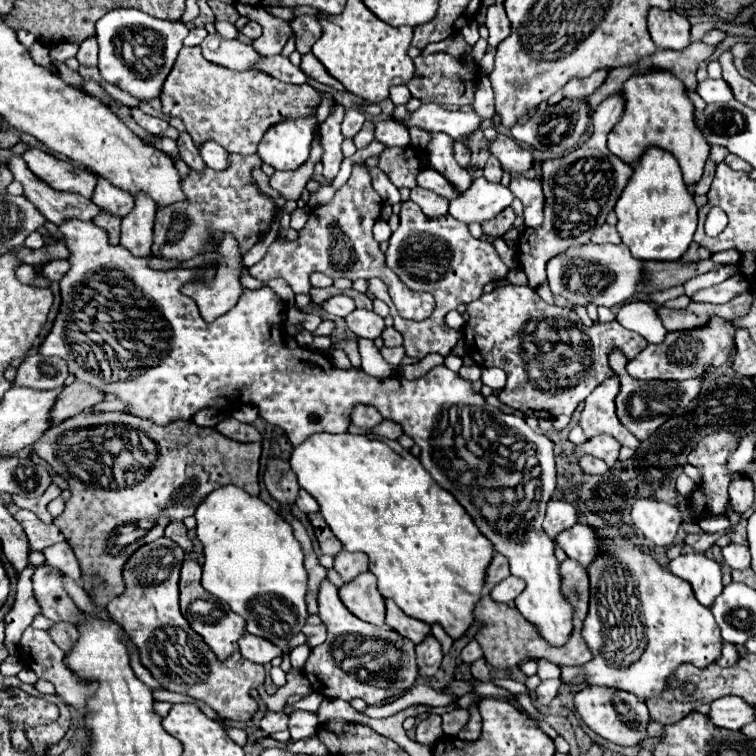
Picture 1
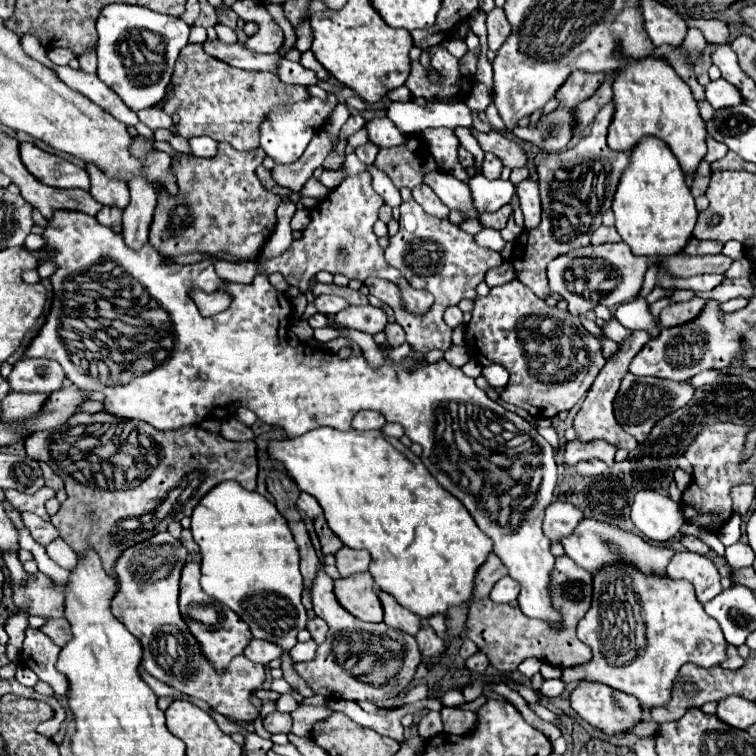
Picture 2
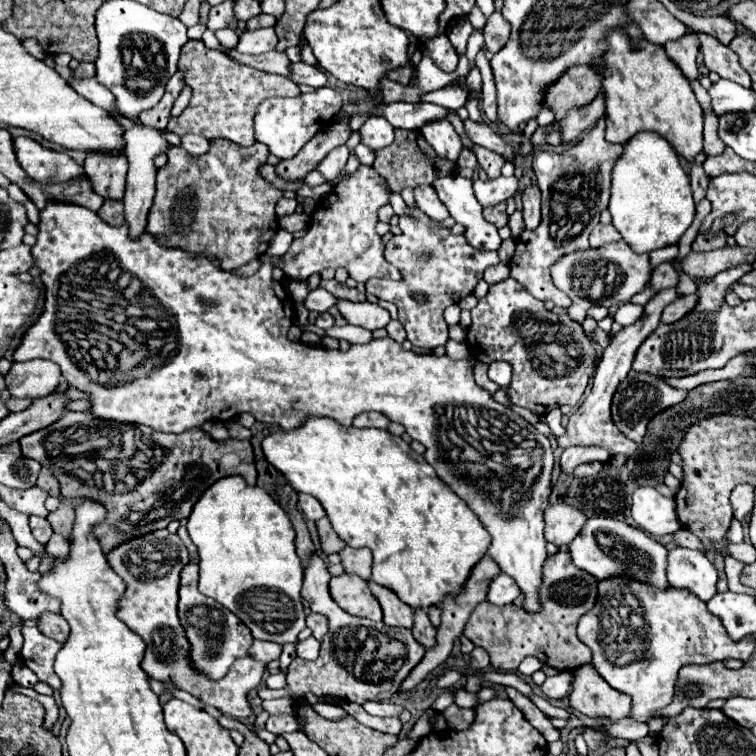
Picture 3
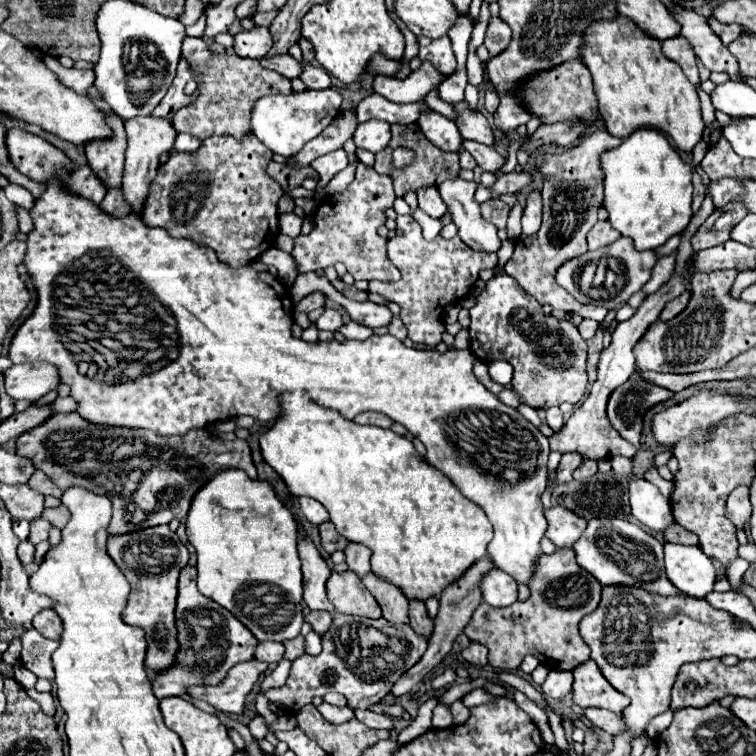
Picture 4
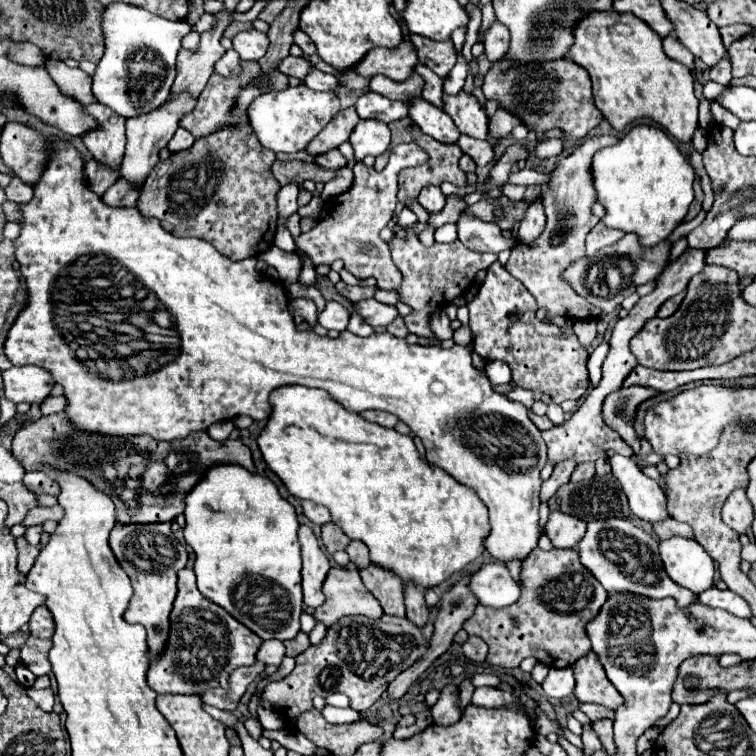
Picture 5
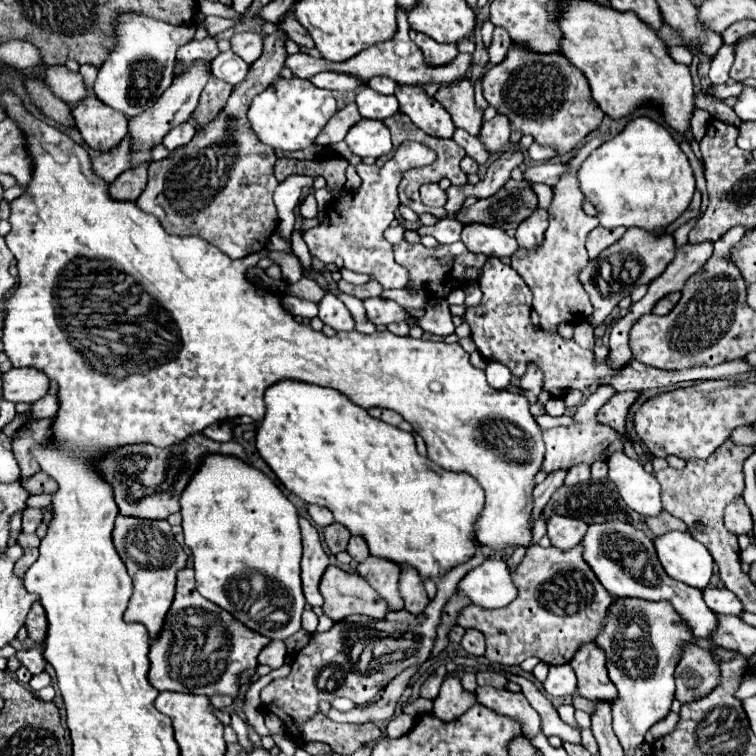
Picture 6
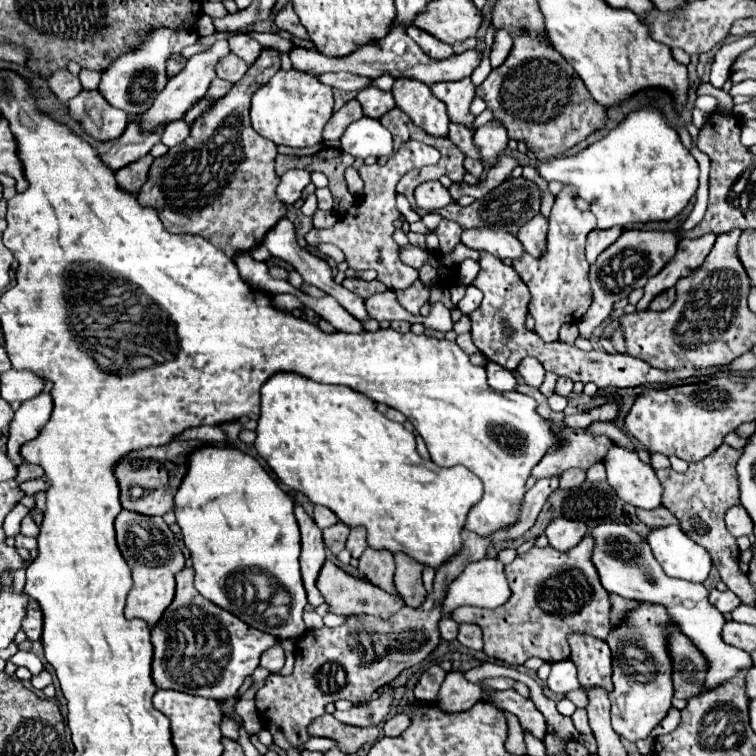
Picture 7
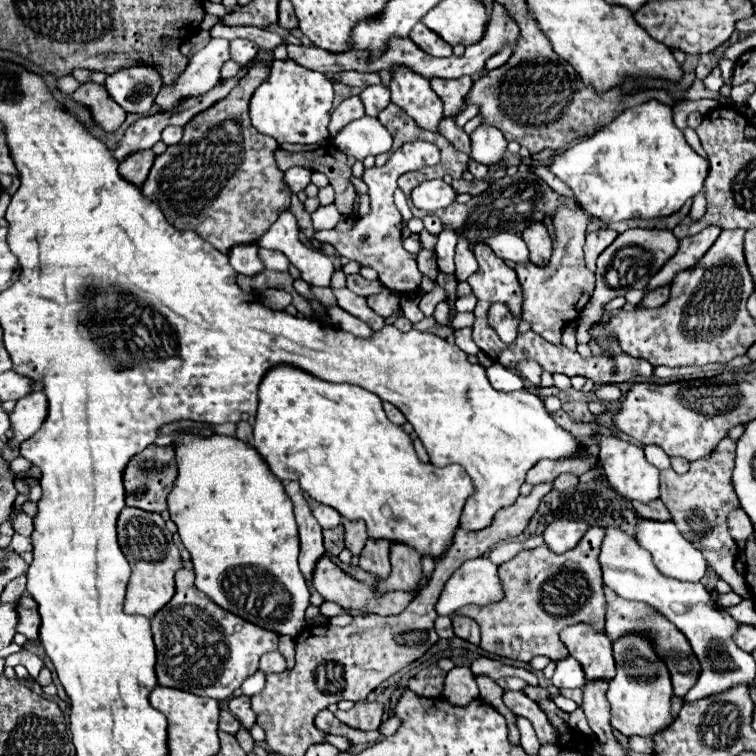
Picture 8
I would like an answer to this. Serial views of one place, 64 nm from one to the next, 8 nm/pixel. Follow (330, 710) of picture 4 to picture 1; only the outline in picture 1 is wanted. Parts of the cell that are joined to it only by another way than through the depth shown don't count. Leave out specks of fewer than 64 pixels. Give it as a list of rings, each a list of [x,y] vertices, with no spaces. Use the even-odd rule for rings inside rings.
[[[294,710],[288,714],[290,722],[288,722],[288,728],[290,728],[290,734],[292,734],[292,740],[302,740],[302,738],[308,738],[316,732],[318,728],[318,718],[314,712],[302,712],[302,710]]]

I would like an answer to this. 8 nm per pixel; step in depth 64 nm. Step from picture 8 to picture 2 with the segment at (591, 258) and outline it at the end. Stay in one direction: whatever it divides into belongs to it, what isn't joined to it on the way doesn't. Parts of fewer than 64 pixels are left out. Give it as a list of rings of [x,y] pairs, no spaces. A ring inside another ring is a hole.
[[[600,226],[596,228],[596,232],[592,234],[592,244],[598,246],[598,244],[606,244],[606,242],[620,242],[620,234],[616,232],[614,226]]]

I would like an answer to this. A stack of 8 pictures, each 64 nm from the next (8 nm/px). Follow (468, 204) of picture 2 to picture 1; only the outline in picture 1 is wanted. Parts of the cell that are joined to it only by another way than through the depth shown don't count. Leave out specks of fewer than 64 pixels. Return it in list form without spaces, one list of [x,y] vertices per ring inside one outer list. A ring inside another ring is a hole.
[[[426,168],[424,172],[420,172],[420,174],[416,176],[416,182],[418,182],[420,188],[432,190],[432,192],[444,196],[446,200],[452,200],[452,198],[460,196],[460,192],[458,192],[442,174],[438,174],[434,168]]]

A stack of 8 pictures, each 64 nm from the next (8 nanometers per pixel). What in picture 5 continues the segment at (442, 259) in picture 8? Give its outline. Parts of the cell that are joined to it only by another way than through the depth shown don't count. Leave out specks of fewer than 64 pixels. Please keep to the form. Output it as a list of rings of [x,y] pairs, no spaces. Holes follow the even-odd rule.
[[[444,224],[442,228],[436,228],[436,242],[454,242],[456,238],[456,224]]]

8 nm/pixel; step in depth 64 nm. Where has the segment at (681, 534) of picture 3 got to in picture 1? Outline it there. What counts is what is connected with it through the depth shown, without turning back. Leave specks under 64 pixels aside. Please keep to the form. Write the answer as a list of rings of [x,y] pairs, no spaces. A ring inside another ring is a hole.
[[[724,530],[724,532],[700,532],[700,534],[688,534],[686,536],[686,544],[694,550],[694,552],[706,552],[708,548],[712,548],[714,546],[714,542],[720,538],[720,536],[724,536],[724,534],[728,534],[730,530]]]

